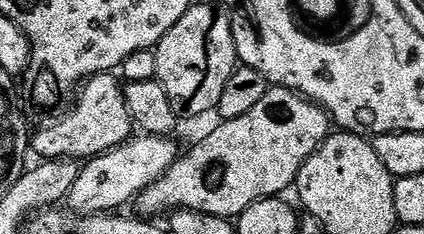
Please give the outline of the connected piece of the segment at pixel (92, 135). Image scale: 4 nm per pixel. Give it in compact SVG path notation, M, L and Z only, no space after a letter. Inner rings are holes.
M115 72L96 73L89 77L79 86L75 97L76 106L69 113L31 134L30 149L33 154L37 153L37 158L49 161L91 159L116 149L133 136L134 122L126 107L124 85Z

